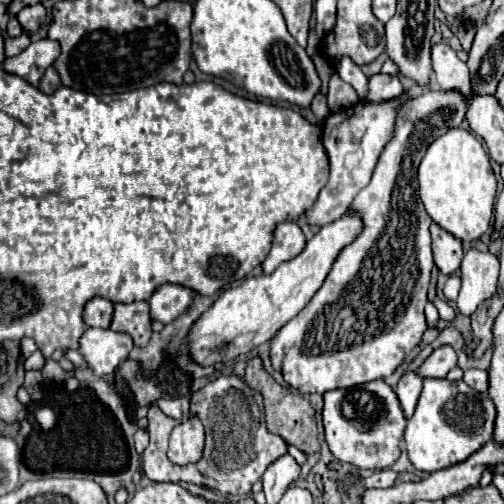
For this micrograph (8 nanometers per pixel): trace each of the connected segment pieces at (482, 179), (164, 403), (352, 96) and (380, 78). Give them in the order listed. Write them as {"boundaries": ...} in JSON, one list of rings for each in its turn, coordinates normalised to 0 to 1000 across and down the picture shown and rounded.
{"boundaries":[[[[897,254],[861,278],[833,321],[829,357],[833,393],[845,409],[845,421],[897,468],[917,480],[937,480],[972,452],[984,397],[984,349],[960,290],[940,274],[937,262]]],[[[341,790],[341,794],[313,794],[310,806],[337,829],[365,829],[373,821],[373,794],[369,790]]],[[[671,147],[655,151],[655,163],[651,163],[651,214],[655,214],[655,222],[687,218],[690,210],[702,210],[710,198],[714,194],[710,194],[706,179],[698,179],[698,171],[690,171],[690,163],[683,163]]],[[[750,143],[734,155],[734,183],[730,183],[730,198],[734,202],[754,202],[762,194],[786,194],[786,187],[798,187],[798,163],[786,147],[762,147]]]]}

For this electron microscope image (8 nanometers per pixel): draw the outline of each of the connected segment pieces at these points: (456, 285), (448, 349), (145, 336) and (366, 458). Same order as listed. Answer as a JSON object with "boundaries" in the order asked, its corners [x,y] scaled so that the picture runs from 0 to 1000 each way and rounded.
{"boundaries":[[[[901,544],[901,548],[889,552],[889,560],[885,560],[885,567],[881,567],[881,583],[885,583],[885,591],[889,591],[893,599],[901,599],[901,595],[909,591],[909,579],[913,579],[913,552]]],[[[869,687],[841,714],[829,742],[837,750],[885,750],[885,742],[905,730],[905,698],[897,687]]],[[[290,599],[226,603],[226,623],[222,623],[218,651],[258,663],[266,683],[286,687],[298,675],[298,663],[302,663],[294,603]]],[[[738,754],[698,770],[671,770],[643,782],[643,861],[655,897],[690,921],[730,933],[774,929],[794,909],[794,873],[806,849],[806,821],[762,754]]]]}

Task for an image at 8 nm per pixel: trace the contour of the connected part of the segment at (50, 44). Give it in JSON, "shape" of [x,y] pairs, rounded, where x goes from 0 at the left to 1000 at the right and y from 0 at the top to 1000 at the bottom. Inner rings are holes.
{"shape":[[[87,75],[87,79],[63,83],[44,107],[36,107],[28,115],[12,115],[4,135],[20,147],[32,147],[32,151],[48,155],[63,171],[75,171],[87,139],[95,131],[103,131],[103,123],[115,111],[119,111],[115,83]]]}

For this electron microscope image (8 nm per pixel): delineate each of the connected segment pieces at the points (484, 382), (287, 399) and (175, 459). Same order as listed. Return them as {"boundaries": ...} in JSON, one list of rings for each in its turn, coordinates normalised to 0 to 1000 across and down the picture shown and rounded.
{"boundaries":[[[[925,734],[921,738],[921,750],[917,750],[929,766],[937,766],[940,774],[948,778],[964,778],[968,774],[968,738],[964,734]]],[[[512,706],[496,710],[492,714],[492,730],[488,730],[488,758],[492,766],[500,766],[504,774],[512,774],[520,786],[524,786],[524,810],[528,810],[528,841],[532,841],[532,853],[560,865],[571,881],[579,885],[591,885],[595,893],[603,893],[607,901],[623,901],[623,897],[635,897],[635,877],[627,869],[631,861],[631,849],[627,849],[627,813],[623,806],[591,786],[591,782],[579,782],[567,766],[556,766],[528,734],[524,734],[524,722]]],[[[373,829],[357,837],[337,861],[333,913],[341,921],[365,925],[401,913],[405,897],[405,845],[397,829]]]]}

